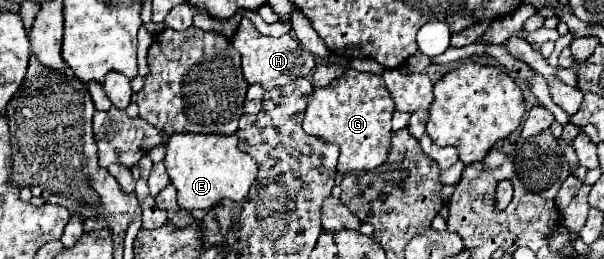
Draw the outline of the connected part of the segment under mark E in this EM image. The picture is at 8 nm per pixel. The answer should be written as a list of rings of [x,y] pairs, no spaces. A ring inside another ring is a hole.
[[[174,133],[168,141],[168,153],[164,165],[168,169],[170,183],[178,191],[180,209],[212,209],[222,199],[242,201],[248,195],[250,185],[256,179],[256,161],[238,149],[236,135],[194,135]]]

